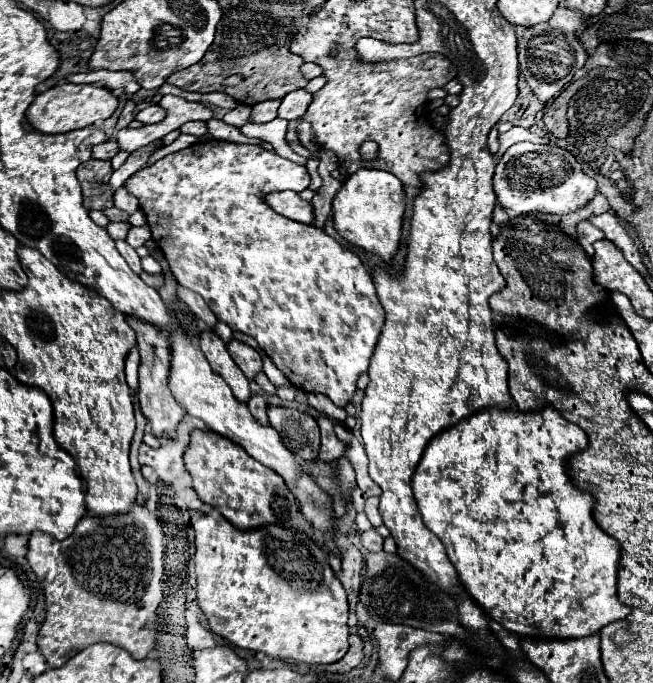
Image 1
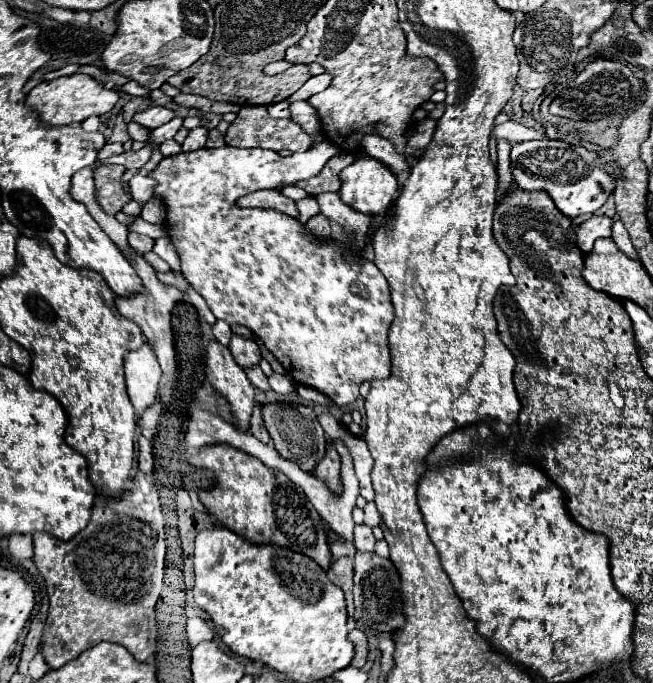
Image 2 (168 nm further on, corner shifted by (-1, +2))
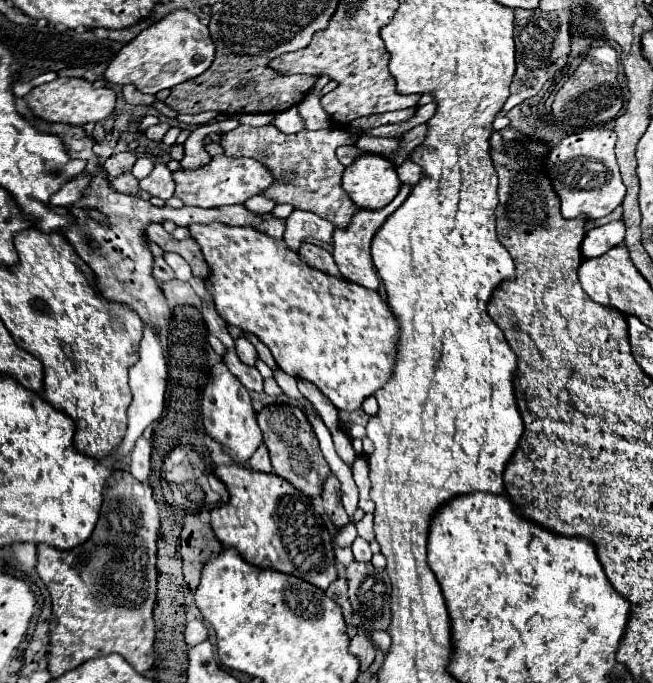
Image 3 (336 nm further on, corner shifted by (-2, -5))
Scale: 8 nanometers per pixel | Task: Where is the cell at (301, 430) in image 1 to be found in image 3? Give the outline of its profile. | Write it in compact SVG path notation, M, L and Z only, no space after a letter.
M273 403L257 413L257 423L263 431L263 443L269 449L273 471L307 497L319 497L331 469L319 449L319 441L303 409L291 403Z

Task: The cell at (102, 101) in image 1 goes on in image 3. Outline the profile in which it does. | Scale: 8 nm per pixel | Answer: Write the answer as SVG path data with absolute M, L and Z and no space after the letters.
M55 79L51 83L33 87L25 97L27 107L41 117L43 121L49 123L69 123L69 125L85 125L85 123L97 123L105 117L109 117L109 113L115 107L115 91L109 87L93 87L89 81L85 79Z

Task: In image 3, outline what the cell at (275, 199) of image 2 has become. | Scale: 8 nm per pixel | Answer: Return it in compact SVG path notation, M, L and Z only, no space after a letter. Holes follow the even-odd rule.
M29 117L29 119L31 119L31 125L37 131L59 135L65 149L67 149L67 155L71 159L85 159L87 161L87 167L83 169L83 175L91 177L91 181L89 181L89 187L85 189L85 195L69 207L69 213L73 215L75 223L65 227L65 231L67 231L65 235L67 235L69 243L73 243L73 247L81 255L81 259L85 259L85 263L93 269L101 295L105 295L105 299L113 299L113 301L119 301L119 303L129 303L141 315L143 323L153 323L153 327L161 327L161 333L167 331L171 311L167 307L167 301L165 301L165 295L163 295L159 283L151 275L153 255L147 247L147 235L145 235L145 229L147 229L149 223L173 221L177 226L189 227L193 223L207 225L207 223L217 221L217 223L231 225L231 227L253 227L261 233L267 233L273 239L283 239L285 221L275 219L273 215L267 215L267 219L265 219L261 215L255 215L255 213L247 211L243 205L229 205L229 207L217 207L217 209L197 209L197 207L173 209L173 207L155 207L149 201L141 201L139 197L117 193L115 189L111 189L111 183L107 179L107 173L101 167L99 157L93 153L93 145L95 145L93 137L89 137L81 127L51 125L51 123L47 123L43 119L37 119L37 117ZM91 209L105 215L107 225L97 223L87 213Z

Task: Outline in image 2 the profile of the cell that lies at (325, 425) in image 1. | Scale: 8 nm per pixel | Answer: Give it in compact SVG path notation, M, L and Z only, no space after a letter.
M328 442L326 454L324 454L322 462L316 466L314 474L320 480L324 480L334 492L340 492L340 456L338 456L336 446L332 442Z

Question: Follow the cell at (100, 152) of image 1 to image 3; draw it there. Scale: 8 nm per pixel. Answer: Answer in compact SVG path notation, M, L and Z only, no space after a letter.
M127 151L127 153L117 153L117 155L111 155L105 163L103 163L103 169L107 171L109 175L109 181L113 181L117 175L125 173L125 171L131 171L131 167L135 165L137 157L135 153Z

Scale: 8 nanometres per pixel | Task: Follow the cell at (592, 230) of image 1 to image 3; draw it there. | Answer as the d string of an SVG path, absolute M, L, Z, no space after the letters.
M611 221L607 225L595 227L591 231L587 231L581 251L587 259L591 257L601 257L603 253L607 253L611 247L621 245L623 243L623 235L625 235L625 225L623 221Z

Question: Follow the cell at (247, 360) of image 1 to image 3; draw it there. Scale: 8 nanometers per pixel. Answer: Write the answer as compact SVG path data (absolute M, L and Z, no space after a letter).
M239 337L239 339L235 341L235 347L237 347L239 359L241 359L245 365L255 365L255 361L257 361L257 351L255 351L255 347L253 347L245 337Z

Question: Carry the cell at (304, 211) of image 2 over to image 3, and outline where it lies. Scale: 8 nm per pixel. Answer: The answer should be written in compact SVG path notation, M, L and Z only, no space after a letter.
M295 209L289 219L287 219L287 229L285 229L285 245L293 251L299 249L301 241L307 239L307 237L313 237L313 239L319 239L321 243L331 243L333 239L333 223L321 219L319 215L311 213L311 211L299 211Z

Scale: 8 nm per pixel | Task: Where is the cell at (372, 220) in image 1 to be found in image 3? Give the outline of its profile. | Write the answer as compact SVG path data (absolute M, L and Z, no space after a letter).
M361 153L343 173L343 189L361 209L381 209L395 199L401 181L395 165L377 153Z

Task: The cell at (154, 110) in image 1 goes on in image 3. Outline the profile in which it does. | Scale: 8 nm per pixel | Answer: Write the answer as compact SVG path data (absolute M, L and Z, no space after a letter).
M161 121L161 123L153 125L153 127L149 127L149 129L145 131L145 137L147 137L149 141L161 143L161 139L163 139L163 137L165 137L165 133L169 131L169 127L171 127L171 123L167 123L167 121Z

